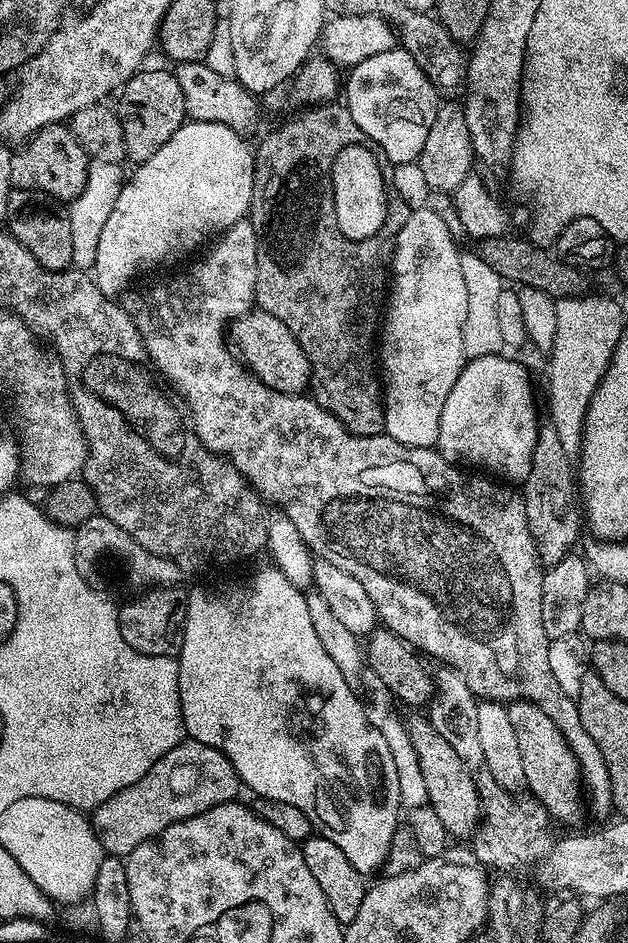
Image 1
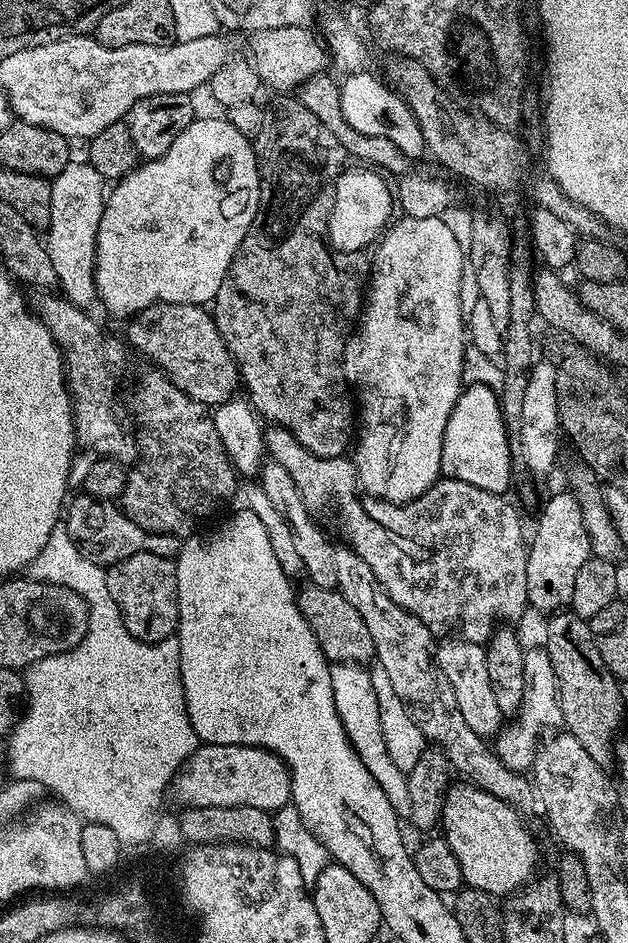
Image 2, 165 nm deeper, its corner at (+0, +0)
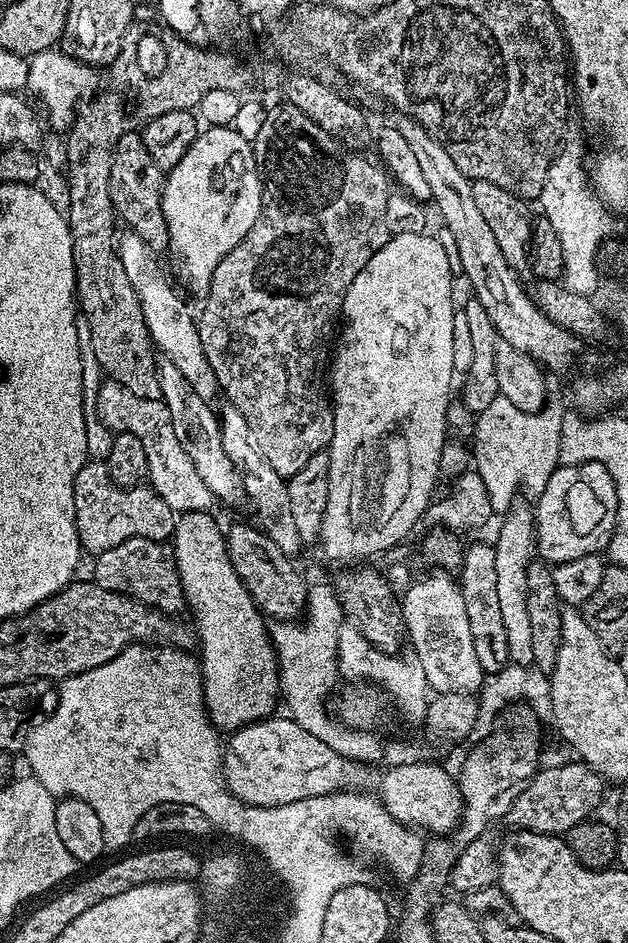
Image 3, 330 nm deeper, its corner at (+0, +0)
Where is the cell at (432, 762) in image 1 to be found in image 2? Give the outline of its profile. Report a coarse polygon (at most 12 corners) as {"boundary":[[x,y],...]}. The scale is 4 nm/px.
{"boundary":[[471,782],[444,796],[463,883],[497,898],[536,872],[517,809]]}

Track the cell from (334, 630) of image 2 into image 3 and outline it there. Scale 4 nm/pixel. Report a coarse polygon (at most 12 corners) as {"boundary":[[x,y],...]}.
{"boundary":[[259,527],[226,532],[234,570],[265,617],[295,620],[309,581]]}

